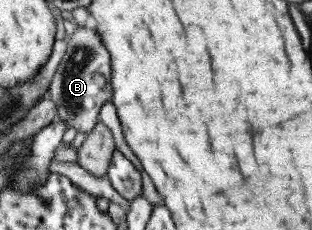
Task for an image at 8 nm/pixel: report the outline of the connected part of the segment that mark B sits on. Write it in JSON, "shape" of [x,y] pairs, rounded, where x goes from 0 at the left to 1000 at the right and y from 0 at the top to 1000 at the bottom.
{"shape":[[[276,117],[237,126],[215,170],[199,239],[154,370],[147,417],[176,452],[176,513],[202,522],[215,557],[269,583],[311,535],[317,470],[337,435],[356,435],[349,235],[304,130]]]}

